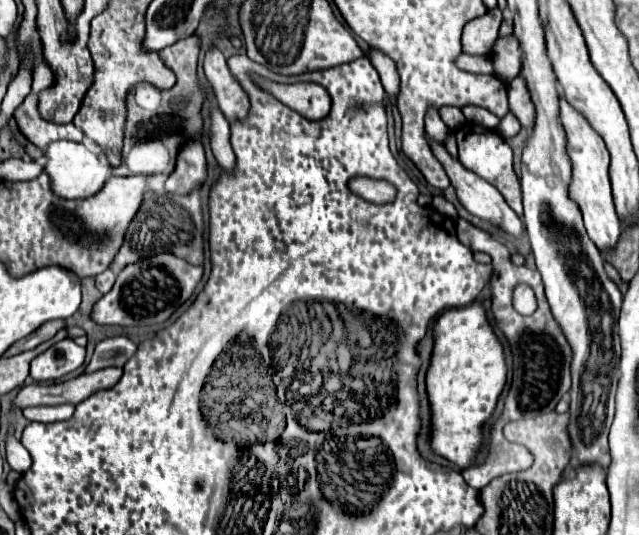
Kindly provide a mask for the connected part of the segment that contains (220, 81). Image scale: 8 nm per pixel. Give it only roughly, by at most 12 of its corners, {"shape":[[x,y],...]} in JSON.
{"shape":[[216,47],[204,73],[230,123],[246,119],[250,99]]}

